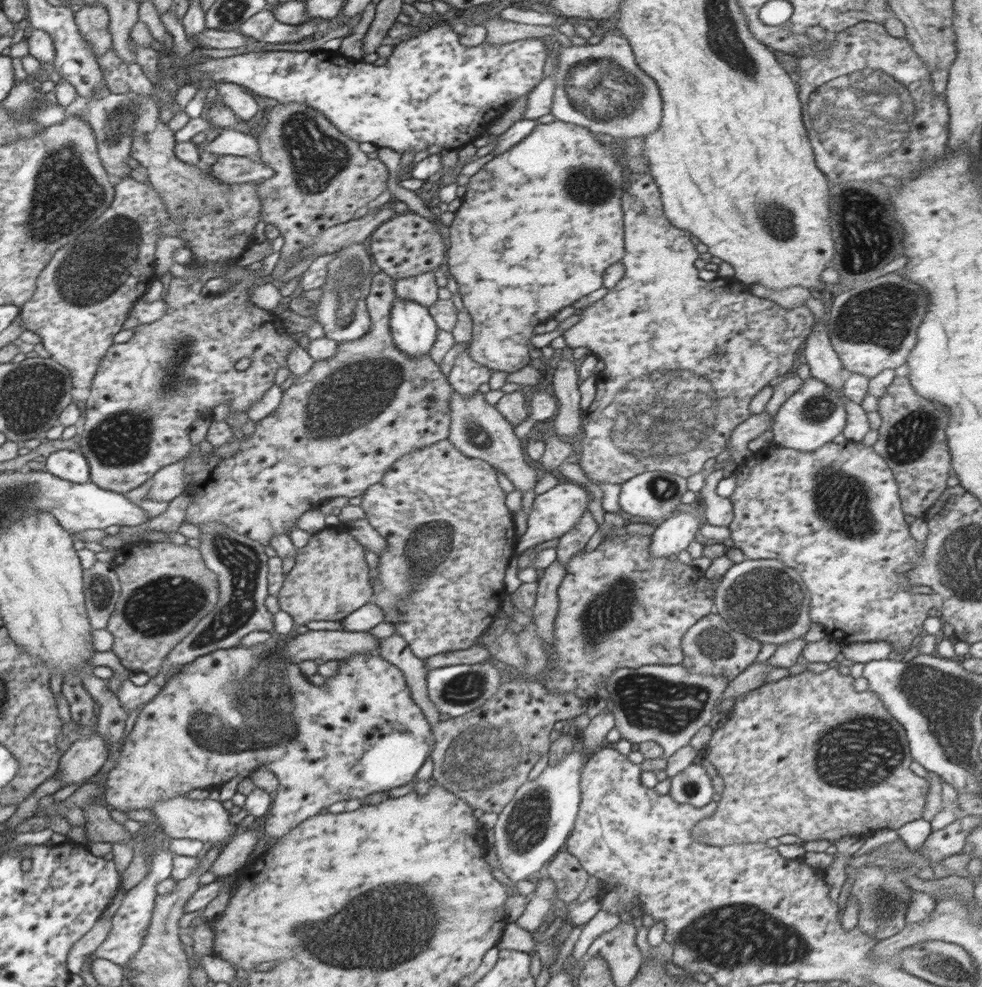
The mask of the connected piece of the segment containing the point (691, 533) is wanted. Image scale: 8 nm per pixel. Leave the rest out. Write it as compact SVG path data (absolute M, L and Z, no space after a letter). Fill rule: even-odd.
M674 512L652 534L650 553L654 559L664 559L678 555L690 542L697 539L700 529L700 518L688 512Z

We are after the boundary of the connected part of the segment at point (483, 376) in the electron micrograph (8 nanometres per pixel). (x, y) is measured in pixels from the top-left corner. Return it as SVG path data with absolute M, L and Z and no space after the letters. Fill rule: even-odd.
M468 348L462 351L454 361L454 366L447 376L450 386L463 396L473 396L479 392L481 384L490 380L492 370L474 362L468 354Z

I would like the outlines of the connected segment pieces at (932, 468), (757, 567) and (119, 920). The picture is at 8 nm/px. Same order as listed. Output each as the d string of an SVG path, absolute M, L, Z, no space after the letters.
M897 376L878 399L877 411L882 423L873 449L888 462L897 480L904 514L922 517L947 489L948 478L953 474L944 432L950 420L950 412L940 402L920 396L912 388L908 377Z
M745 559L734 564L721 578L716 590L714 609L734 630L748 635L763 644L780 646L791 640L803 638L810 630L810 594L797 571L780 560Z
M152 831L143 837L153 848L153 856L151 859L151 870L140 880L137 885L127 887L125 895L123 896L120 908L114 913L111 918L111 929L108 936L103 940L103 943L93 952L98 956L97 958L105 958L110 962L115 962L124 970L125 966L129 964L131 967L131 960L134 955L140 950L143 945L145 936L147 935L147 928L150 924L150 916L154 910L154 903L156 902L156 886L158 881L164 880L171 876L173 862L173 853L167 847L157 847L153 841Z

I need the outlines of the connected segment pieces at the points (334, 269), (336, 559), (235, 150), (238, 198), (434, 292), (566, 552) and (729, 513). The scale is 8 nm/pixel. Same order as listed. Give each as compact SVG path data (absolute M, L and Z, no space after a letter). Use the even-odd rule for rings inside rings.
M368 240L334 252L337 257L329 262L327 284L320 288L323 291L323 296L320 301L313 302L315 312L312 317L320 323L326 337L337 343L356 340L367 332L366 327L370 318L366 298L371 287L371 278L376 274L367 244Z
M342 524L327 527L311 536L306 546L298 549L296 565L285 580L277 598L280 609L288 612L298 625L314 620L342 621L358 608L370 603L373 586L366 562L366 549Z
M223 130L210 143L206 141L196 144L200 152L208 151L224 156L254 156L260 158L257 140L252 135L236 131Z
M145 94L143 96L136 96L137 99L134 101L134 123L132 123L133 131L133 141L131 146L131 160L134 164L140 164L143 166L144 171L148 174L148 181L156 188L156 193L160 194L160 198L164 199L163 206L168 211L171 218L179 218L179 216L185 216L188 218L188 222L183 222L183 227L181 228L177 236L182 240L185 240L187 248L192 252L191 263L188 263L189 268L196 269L195 275L189 275L189 273L184 277L173 276L170 280L168 286L168 292L166 292L166 297L163 298L167 304L166 314L152 322L150 324L140 324L136 326L133 336L125 343L113 344L110 349L107 350L106 356L102 360L102 364L99 366L98 372L92 379L92 385L90 386L90 395L87 400L85 400L85 411L82 421L79 423L79 433L75 436L75 440L78 441L78 450L84 455L84 458L88 461L90 467L90 481L96 483L96 486L103 487L104 490L111 490L112 492L130 492L133 488L138 485L144 484L146 481L150 480L163 469L168 464L173 462L178 462L182 460L188 453L191 452L191 442L190 442L190 430L192 430L192 424L200 418L210 418L212 410L220 404L229 402L228 406L232 412L248 412L255 402L258 402L265 394L266 391L273 385L274 376L278 372L279 368L287 366L287 356L291 353L291 350L297 345L298 337L297 335L290 334L286 332L285 326L280 318L274 312L264 310L259 306L256 306L251 301L250 294L257 284L263 284L268 281L269 277L261 277L256 270L248 270L248 265L244 266L244 258L248 258L248 250L252 250L252 246L256 246L256 224L260 220L260 210L262 204L262 199L258 198L258 191L261 189L262 180L256 182L246 182L246 184L222 184L220 180L216 180L214 176L208 174L208 167L199 163L196 165L191 165L185 163L183 159L178 156L174 156L174 132L162 124L158 120L158 106L150 100L149 96ZM211 278L225 278L231 282L230 289L224 289L219 293L214 293L214 296L202 296L200 294L200 288L202 286L192 286L192 282L206 282ZM242 358L249 358L251 360L250 366L243 371L239 371L235 368L235 364Z
M433 271L418 276L409 276L395 281L395 296L402 300L411 300L430 309L438 300L438 288Z
M587 509L582 518L572 530L564 534L556 548L557 561L567 570L568 564L574 556L584 550L587 542L597 532L599 525Z
M712 470L705 477L705 485L699 492L701 512L706 516L707 524L728 527L733 520L733 504L728 498L722 498L715 492L718 483L723 483L724 470Z

